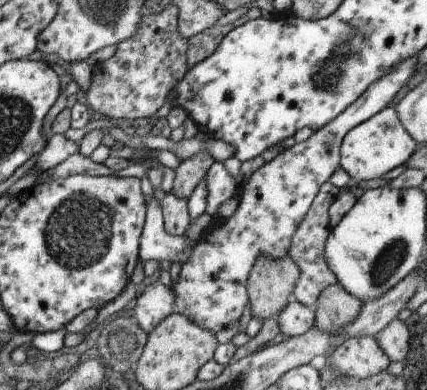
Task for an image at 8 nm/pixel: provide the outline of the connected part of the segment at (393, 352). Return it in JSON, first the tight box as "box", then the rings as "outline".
{"box":[374,320,409,362],"outline":[[[392,320],[374,336],[391,362],[402,362],[408,351],[409,329],[400,320]]]}

